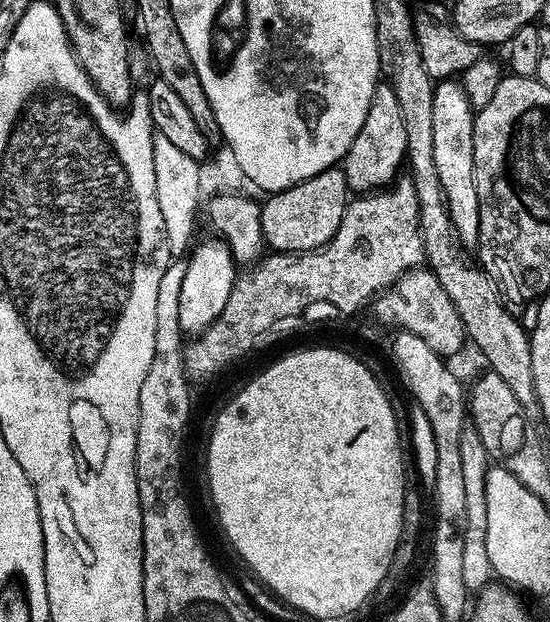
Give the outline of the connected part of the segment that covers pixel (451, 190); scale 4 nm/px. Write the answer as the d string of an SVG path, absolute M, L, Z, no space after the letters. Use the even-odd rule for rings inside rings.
M455 79L436 82L433 97L433 161L441 177L441 189L445 189L449 217L457 237L468 249L479 246L479 206L473 173L473 125L476 114L476 108L471 106L462 82Z

